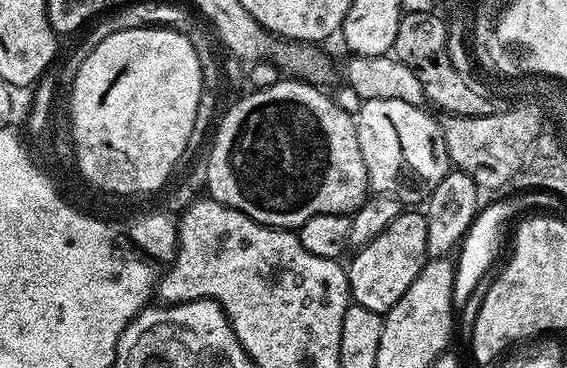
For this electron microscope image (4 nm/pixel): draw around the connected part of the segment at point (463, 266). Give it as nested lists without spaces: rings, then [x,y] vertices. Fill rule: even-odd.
[[[521,192],[518,198],[501,198],[498,202],[482,205],[477,219],[471,224],[464,242],[459,247],[459,253],[455,258],[455,280],[453,281],[453,305],[461,308],[469,302],[469,297],[477,290],[477,285],[481,281],[486,281],[485,273],[493,266],[493,261],[501,254],[501,245],[506,245],[507,235],[511,227],[522,216],[530,212],[537,212],[544,204],[544,193],[541,192]],[[543,194],[543,195],[541,195]],[[458,257],[458,258],[457,258]],[[485,278],[485,279],[484,279]]]

